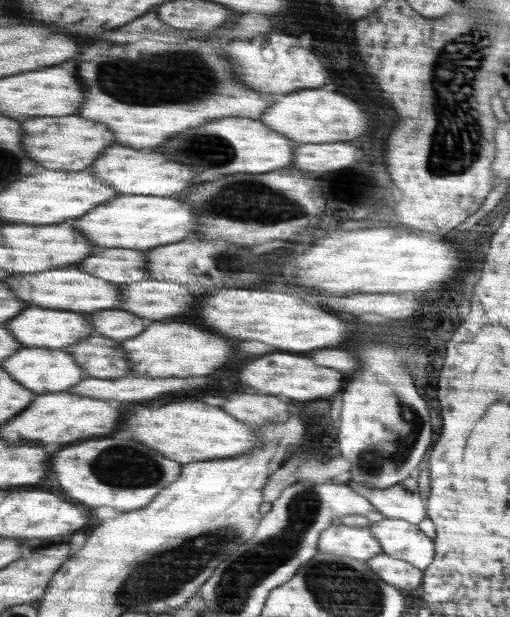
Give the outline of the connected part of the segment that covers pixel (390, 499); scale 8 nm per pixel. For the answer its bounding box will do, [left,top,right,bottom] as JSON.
[349,477,427,525]

